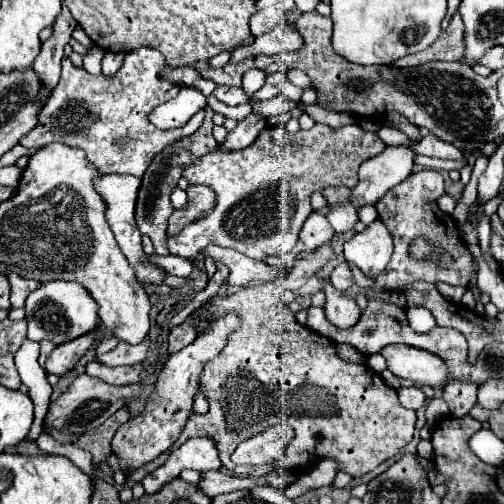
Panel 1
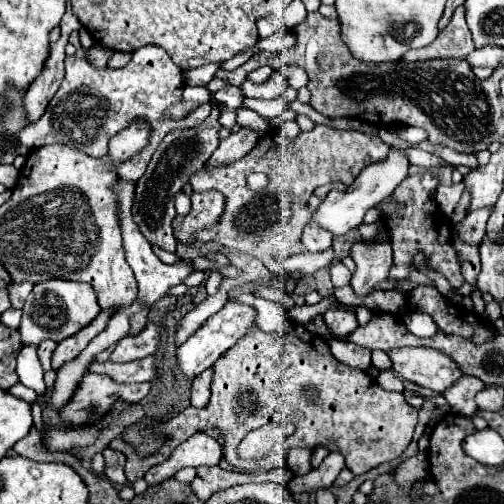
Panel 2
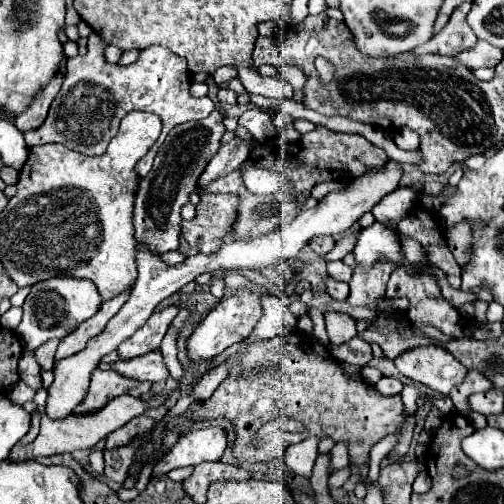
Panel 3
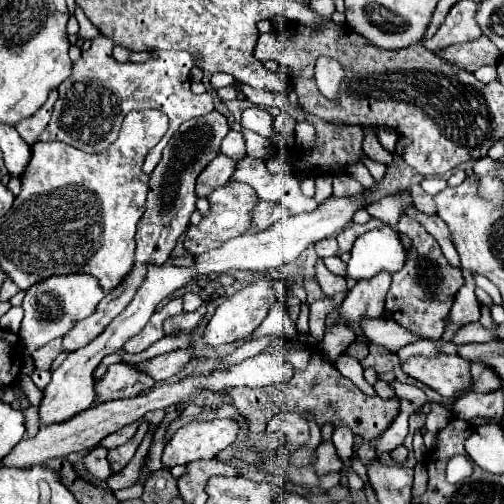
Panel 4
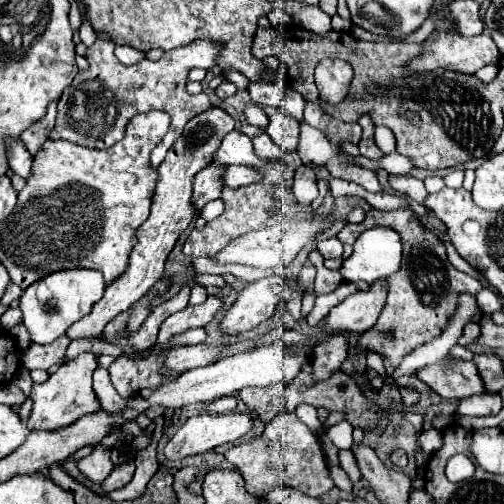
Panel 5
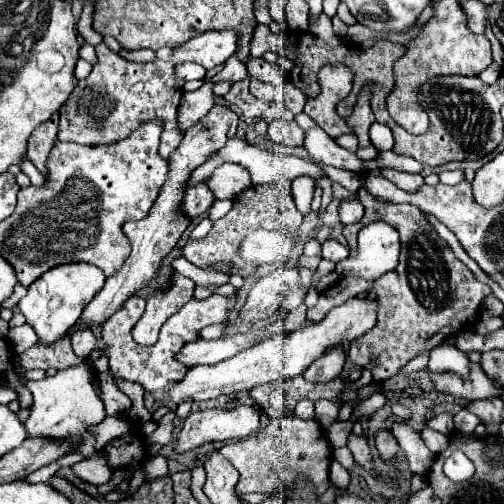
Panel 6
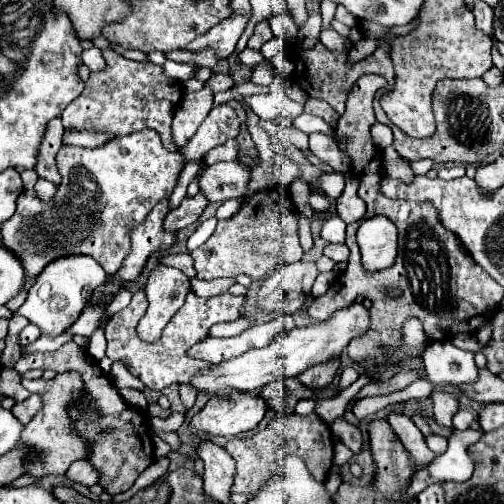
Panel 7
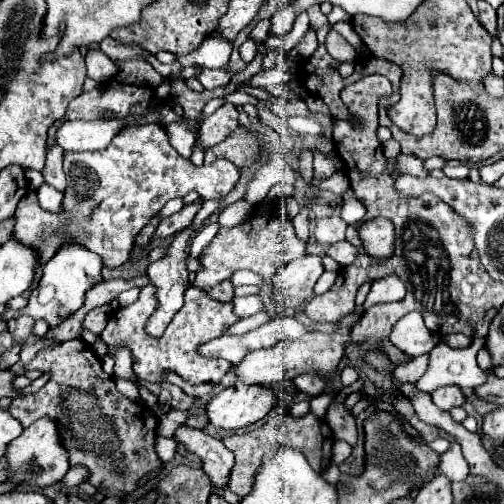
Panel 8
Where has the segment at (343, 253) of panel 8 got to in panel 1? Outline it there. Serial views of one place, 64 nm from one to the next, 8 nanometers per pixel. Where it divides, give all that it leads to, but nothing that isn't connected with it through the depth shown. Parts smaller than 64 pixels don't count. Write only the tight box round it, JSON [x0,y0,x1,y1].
[300,212,334,250]

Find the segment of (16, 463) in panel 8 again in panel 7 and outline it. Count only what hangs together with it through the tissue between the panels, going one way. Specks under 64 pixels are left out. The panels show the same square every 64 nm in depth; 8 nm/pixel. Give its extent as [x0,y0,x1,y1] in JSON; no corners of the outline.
[20,372,90,476]

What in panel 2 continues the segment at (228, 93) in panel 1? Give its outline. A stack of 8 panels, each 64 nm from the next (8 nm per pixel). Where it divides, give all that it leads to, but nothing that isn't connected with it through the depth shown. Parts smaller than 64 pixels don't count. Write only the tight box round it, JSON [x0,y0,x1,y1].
[214,86,244,110]

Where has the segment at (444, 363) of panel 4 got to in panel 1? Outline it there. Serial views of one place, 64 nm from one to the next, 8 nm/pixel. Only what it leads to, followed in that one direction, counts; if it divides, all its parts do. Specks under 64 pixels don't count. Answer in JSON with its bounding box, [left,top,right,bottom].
[380,344,448,386]

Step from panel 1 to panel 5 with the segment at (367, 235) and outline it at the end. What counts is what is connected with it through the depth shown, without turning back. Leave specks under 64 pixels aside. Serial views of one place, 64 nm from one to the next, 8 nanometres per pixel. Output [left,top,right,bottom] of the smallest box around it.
[326,278,388,332]

